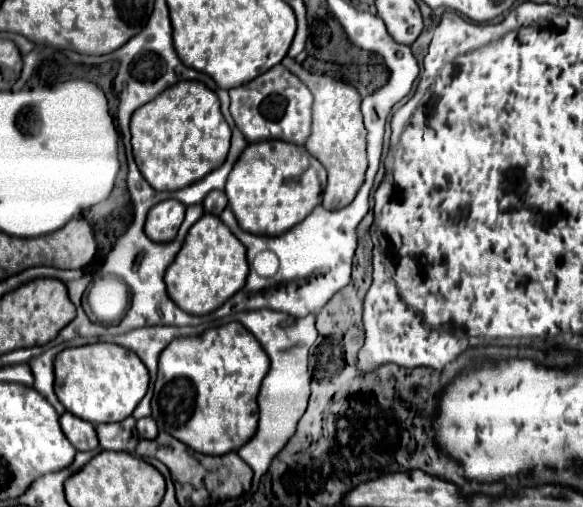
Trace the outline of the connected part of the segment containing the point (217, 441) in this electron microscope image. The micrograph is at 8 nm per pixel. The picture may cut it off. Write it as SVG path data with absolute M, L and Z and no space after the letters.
M240 322L210 328L200 336L176 338L160 354L152 418L158 428L198 454L220 456L238 450L258 426L258 390L270 368L260 342Z

